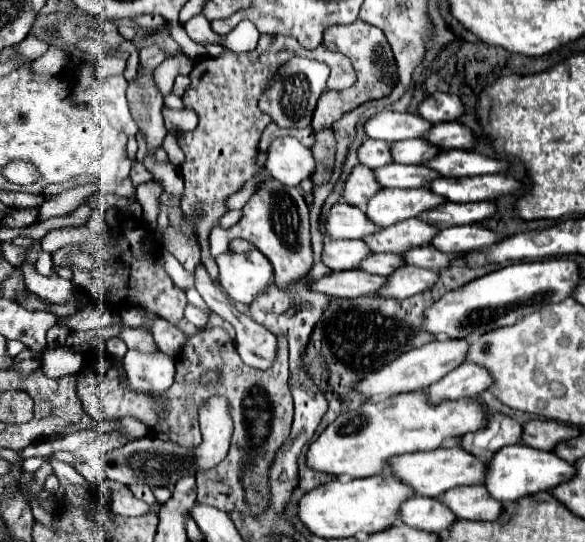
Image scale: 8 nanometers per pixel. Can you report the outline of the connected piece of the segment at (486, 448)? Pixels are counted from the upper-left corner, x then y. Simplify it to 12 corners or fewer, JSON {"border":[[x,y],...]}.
{"border":[[501,413],[489,415],[485,443],[467,433],[461,447],[491,459],[501,447],[521,439],[523,425]]}

